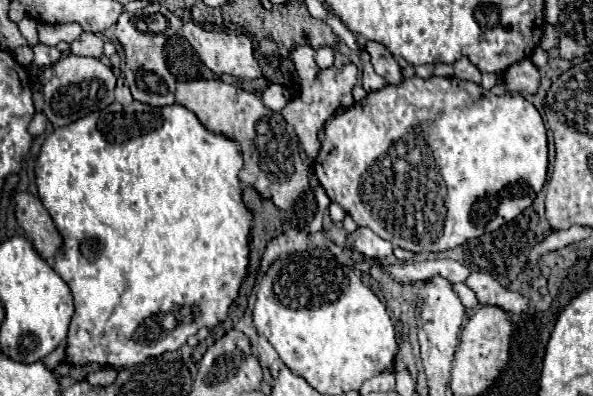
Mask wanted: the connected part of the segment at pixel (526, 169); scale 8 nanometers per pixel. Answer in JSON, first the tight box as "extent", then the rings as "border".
{"extent":[314,77,548,253],"border":[[[410,77],[404,79],[398,85],[386,85],[380,91],[368,93],[366,99],[354,103],[350,109],[344,113],[338,113],[332,117],[332,121],[326,125],[326,141],[322,143],[322,149],[314,161],[314,171],[322,187],[326,189],[330,201],[338,203],[360,227],[368,227],[376,231],[382,239],[388,239],[394,247],[402,247],[412,253],[438,253],[438,251],[448,251],[458,245],[464,245],[470,239],[482,237],[484,233],[492,233],[498,227],[510,223],[516,219],[526,207],[532,205],[536,199],[536,193],[542,189],[546,181],[546,169],[548,169],[548,139],[546,139],[546,127],[532,103],[528,103],[520,95],[504,95],[496,97],[484,87],[462,81],[462,79],[444,79],[444,77],[430,77],[430,79],[420,79],[420,77]]]}

